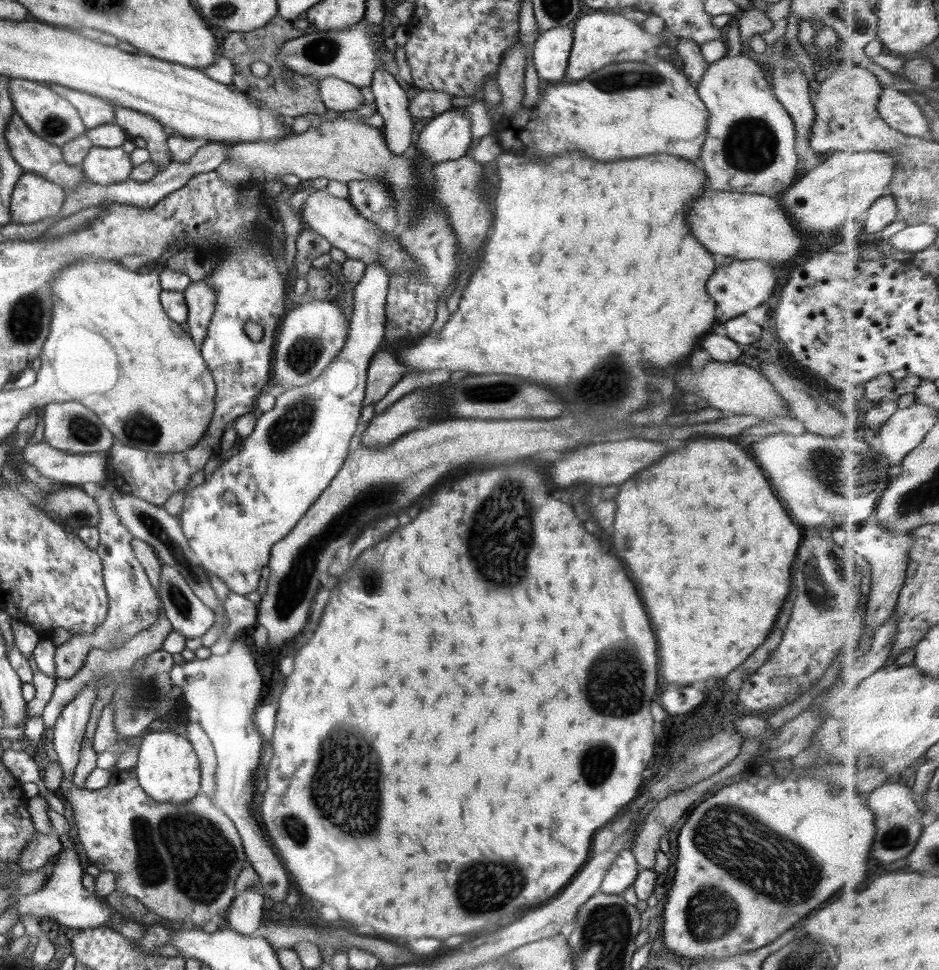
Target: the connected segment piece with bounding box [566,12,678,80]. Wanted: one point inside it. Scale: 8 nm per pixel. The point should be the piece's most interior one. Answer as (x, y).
(598, 39)

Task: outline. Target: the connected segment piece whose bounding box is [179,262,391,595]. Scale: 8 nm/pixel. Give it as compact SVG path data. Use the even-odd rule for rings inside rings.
M379 262L365 265L364 276L352 290L354 312L346 342L336 360L308 384L276 391L274 408L257 414L257 424L238 452L224 461L208 481L187 491L179 519L184 536L200 566L218 576L232 592L245 595L257 590L261 571L269 563L272 545L296 526L322 491L330 486L348 457L350 439L358 428L363 407L367 370L374 353L384 347L387 321L384 312L390 277Z

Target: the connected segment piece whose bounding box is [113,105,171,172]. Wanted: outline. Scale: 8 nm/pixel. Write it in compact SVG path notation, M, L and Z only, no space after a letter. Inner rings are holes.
M118 105L113 106L114 124L118 125L131 139L139 136L146 141L146 148L151 153L150 162L159 166L160 172L168 166L169 148L167 137L169 131L165 129L159 120L134 109L124 108Z

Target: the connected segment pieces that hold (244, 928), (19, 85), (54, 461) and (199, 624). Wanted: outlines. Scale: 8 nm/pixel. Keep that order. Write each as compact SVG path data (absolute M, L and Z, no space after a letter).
M253 888L237 893L226 912L229 928L245 936L258 934L263 924L264 897L265 894L260 894Z
M10 77L9 95L15 106L14 110L18 116L22 117L26 126L50 144L64 146L70 140L74 140L87 132L77 108L74 108L69 100L56 94L47 84Z
M44 440L37 444L28 443L22 450L22 459L35 466L42 476L50 478L57 486L81 486L84 483L102 483L108 479L108 458L104 454L72 455L56 450Z
M168 565L161 566L159 596L173 630L185 638L198 638L214 624L215 613L190 588L184 577Z

